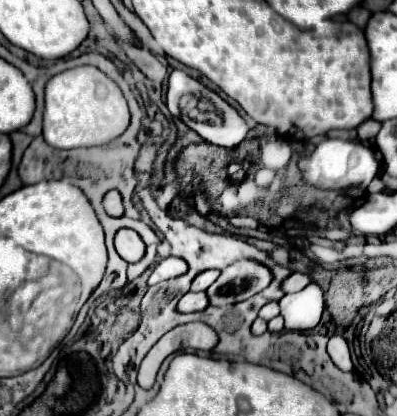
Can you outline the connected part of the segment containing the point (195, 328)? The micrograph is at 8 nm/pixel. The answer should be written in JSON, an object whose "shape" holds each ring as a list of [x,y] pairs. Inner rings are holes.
{"shape":[[[191,322],[169,330],[143,358],[137,382],[141,388],[151,388],[163,360],[179,350],[211,350],[217,344],[217,334],[203,322]]]}

